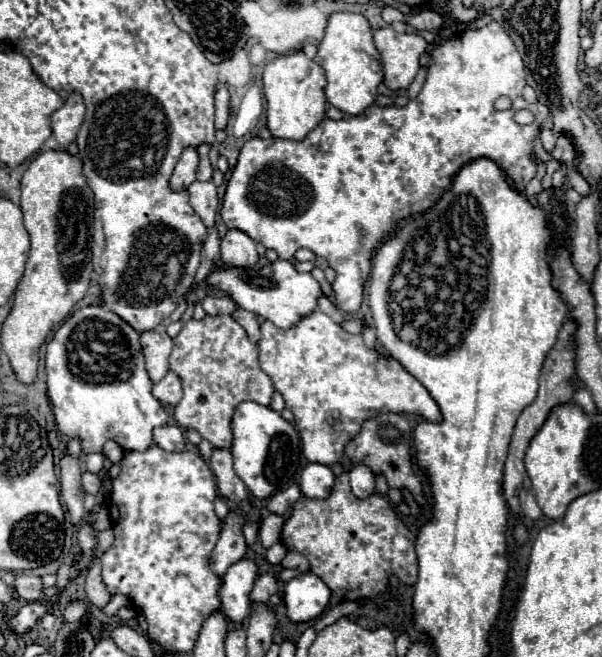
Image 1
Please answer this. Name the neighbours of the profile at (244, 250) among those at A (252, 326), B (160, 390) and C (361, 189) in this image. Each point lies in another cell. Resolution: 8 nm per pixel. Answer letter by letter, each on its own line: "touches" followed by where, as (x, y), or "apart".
A: apart
B: apart
C: touches (245, 233)

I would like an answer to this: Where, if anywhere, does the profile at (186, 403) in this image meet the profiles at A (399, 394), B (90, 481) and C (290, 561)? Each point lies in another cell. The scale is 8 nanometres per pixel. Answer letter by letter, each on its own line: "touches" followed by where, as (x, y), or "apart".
A: touches (263, 370)
B: apart
C: apart

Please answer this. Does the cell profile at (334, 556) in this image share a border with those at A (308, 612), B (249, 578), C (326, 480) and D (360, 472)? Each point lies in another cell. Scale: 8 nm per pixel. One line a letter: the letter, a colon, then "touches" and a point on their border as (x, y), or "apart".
A: touches (322, 581)
B: apart
C: touches (323, 498)
D: touches (353, 492)

